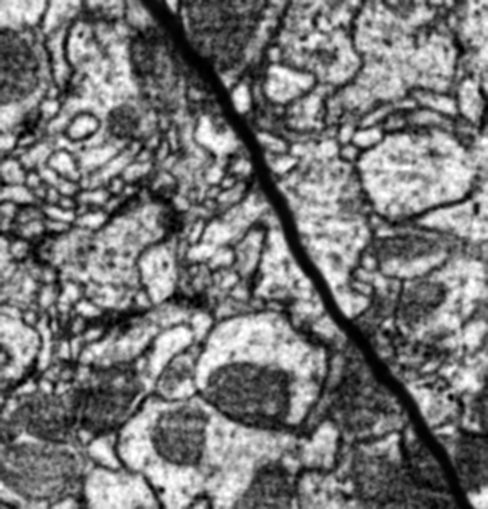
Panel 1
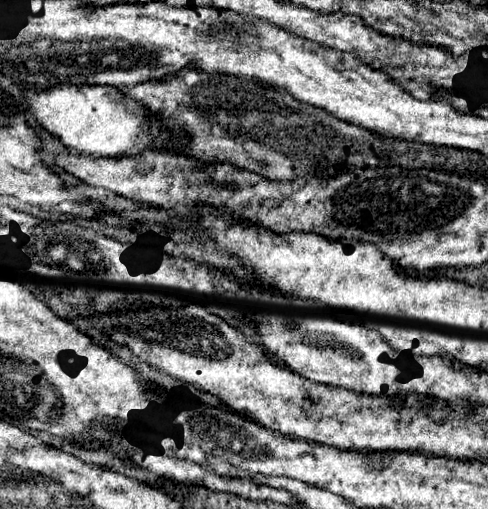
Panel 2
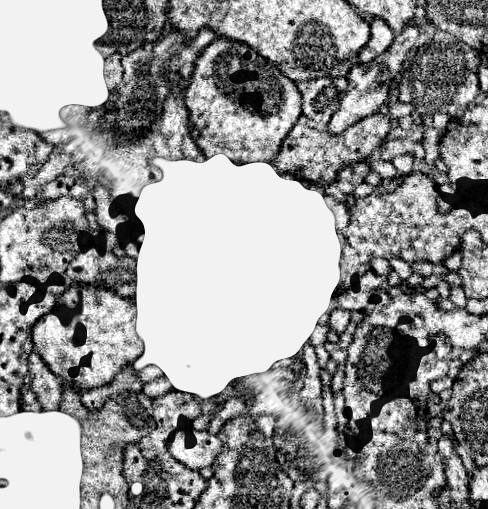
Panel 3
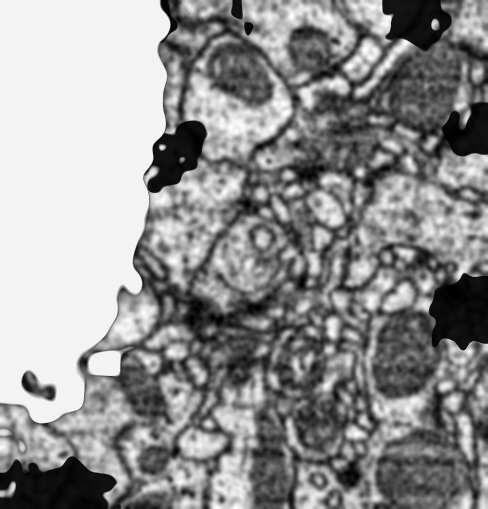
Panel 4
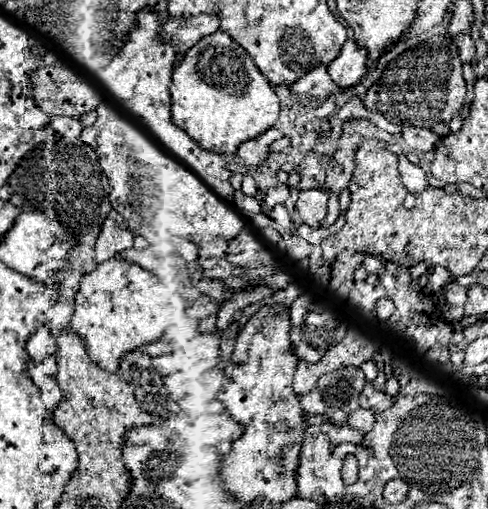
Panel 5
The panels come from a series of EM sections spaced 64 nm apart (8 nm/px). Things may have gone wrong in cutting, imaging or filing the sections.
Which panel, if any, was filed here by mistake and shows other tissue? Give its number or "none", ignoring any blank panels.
2

